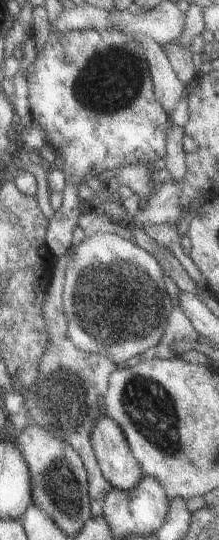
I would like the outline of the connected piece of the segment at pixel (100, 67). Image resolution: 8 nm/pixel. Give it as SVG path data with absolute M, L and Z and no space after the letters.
M77 29L68 30L65 32L53 31L48 35L46 43L42 50L36 54L35 62L28 68L26 73L26 79L28 82L28 99L30 104L31 118L33 122L37 123L47 135L47 142L49 142L53 148L59 150L61 154L61 170L66 178L66 185L63 192L63 205L58 211L55 211L53 218L48 219L48 225L46 228L45 242L49 250L54 256L56 261L62 254L67 253L73 244L73 231L78 226L79 217L82 215L79 211L79 205L83 200L79 199L78 186L81 183L88 183L94 177L98 177L101 172L109 172L110 175L121 167L128 167L129 165L147 161L149 164L156 160L163 159L166 153L166 138L168 135L168 128L171 125L169 114L162 108L161 103L155 98L152 80L150 77L150 70L147 66L145 57L141 47L136 43L126 32L109 29Z

